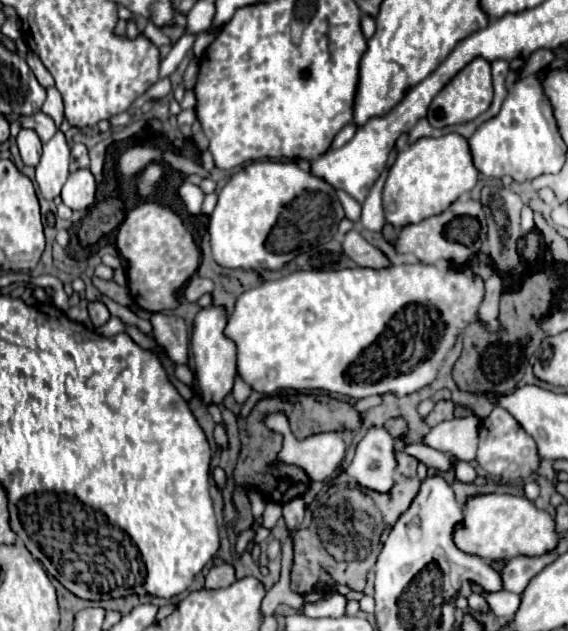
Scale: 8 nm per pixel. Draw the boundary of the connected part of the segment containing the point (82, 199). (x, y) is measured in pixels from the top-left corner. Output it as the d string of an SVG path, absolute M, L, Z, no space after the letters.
M75 170L69 174L63 190L63 204L71 210L85 210L95 202L95 178L89 170Z

